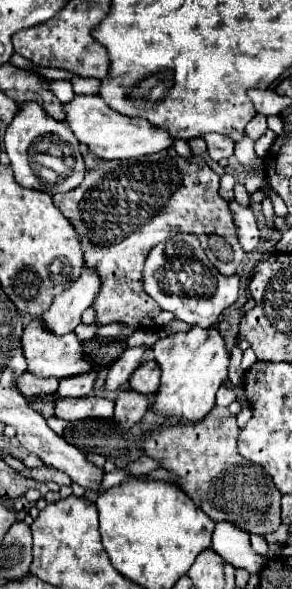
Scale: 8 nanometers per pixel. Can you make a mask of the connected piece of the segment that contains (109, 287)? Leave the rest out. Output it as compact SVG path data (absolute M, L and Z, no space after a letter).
M172 147L164 149L162 153L156 155L146 155L140 159L124 159L124 161L106 161L96 157L94 153L84 155L86 163L86 177L84 181L70 193L60 193L54 195L54 205L64 213L64 217L74 225L78 231L82 255L84 255L84 265L88 269L94 269L100 279L102 287L100 293L96 295L92 309L96 311L96 325L110 325L110 323L120 323L126 329L122 331L124 337L130 337L136 329L160 329L166 323L174 319L172 313L166 313L158 307L156 301L146 297L142 293L142 265L146 255L158 241L168 239L174 233L192 233L196 235L202 245L206 247L206 241L210 235L220 235L226 239L226 243L232 247L230 259L218 259L216 253L208 253L212 265L224 275L232 275L240 269L244 261L244 251L238 245L236 239L236 227L232 221L232 213L228 203L218 195L218 183L220 177L208 169L208 165L202 159L182 159Z

